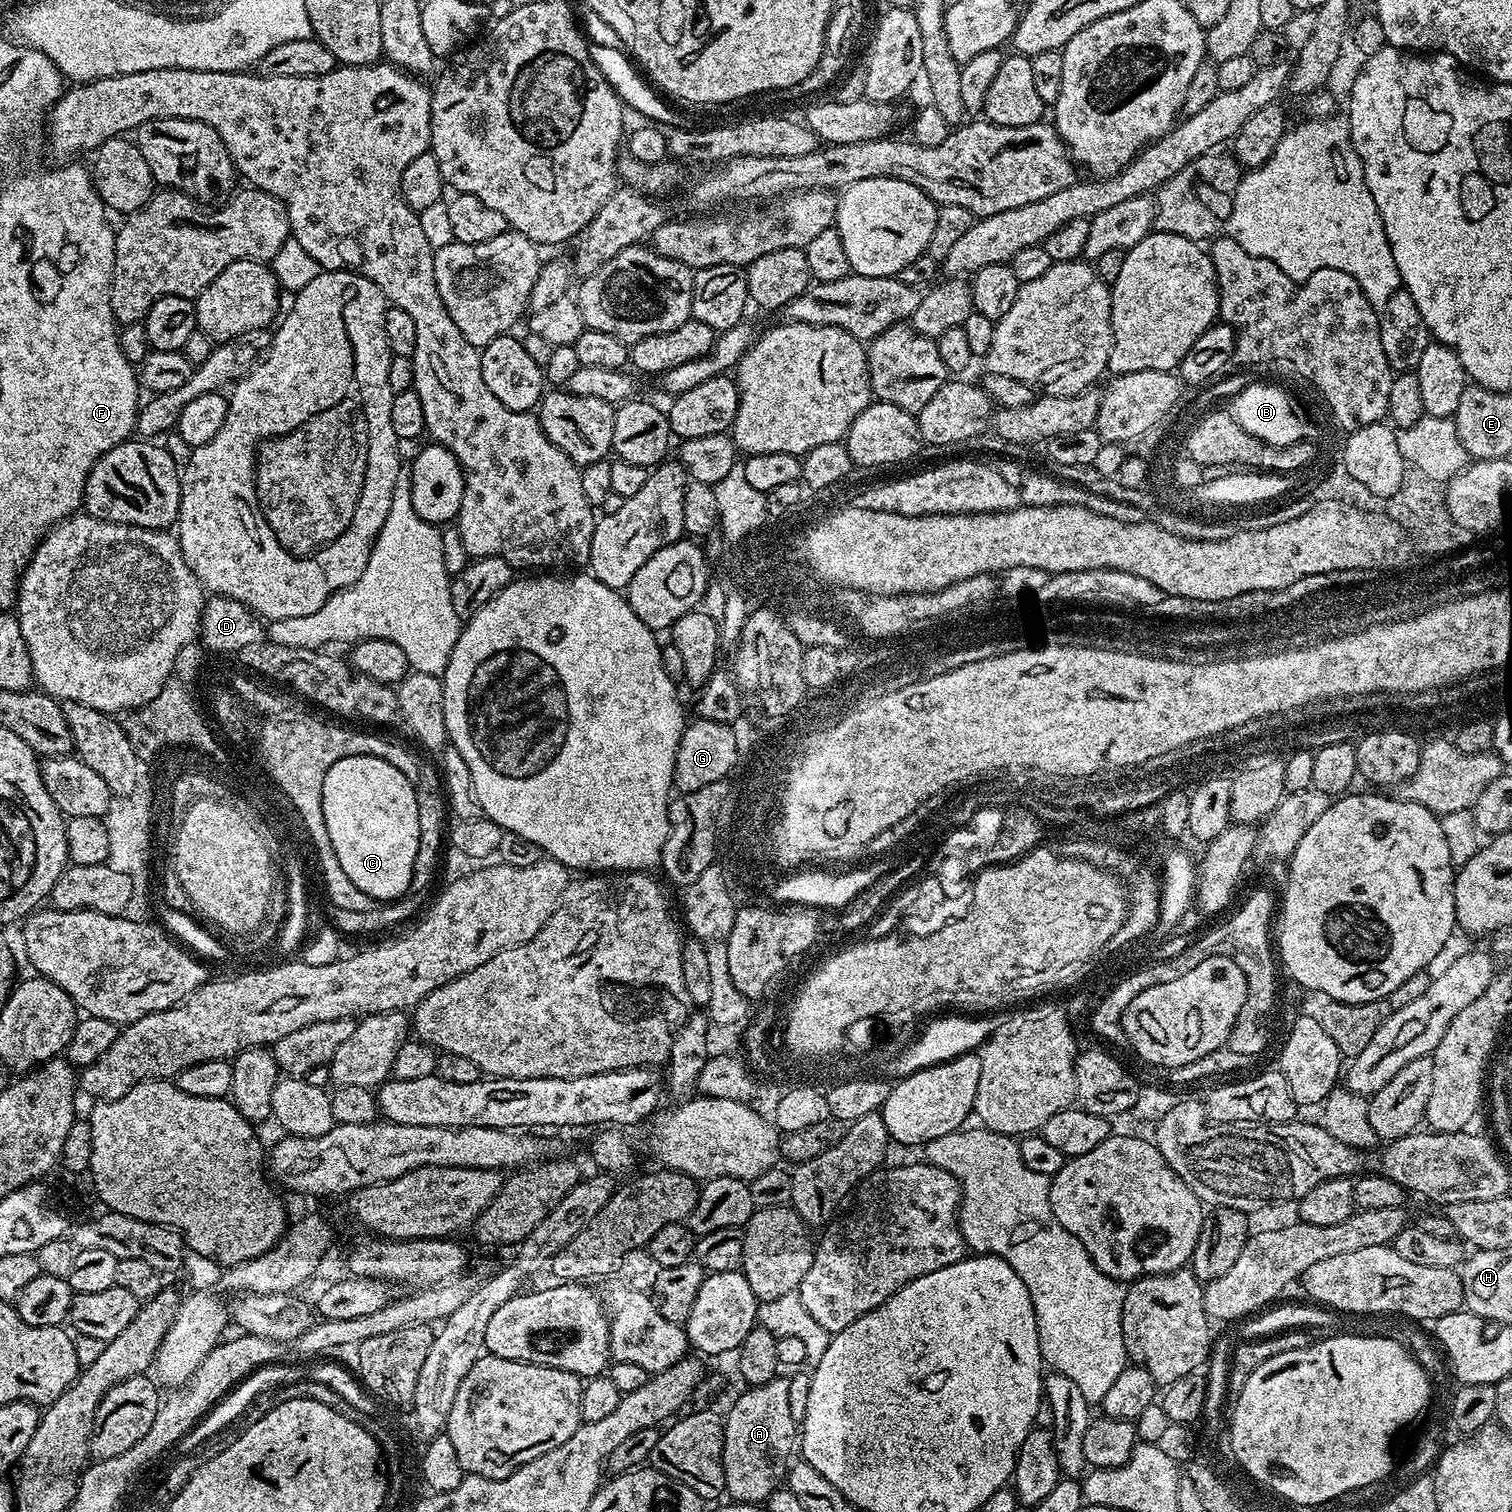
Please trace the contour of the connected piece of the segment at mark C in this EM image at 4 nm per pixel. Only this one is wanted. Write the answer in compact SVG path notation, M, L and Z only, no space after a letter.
M351 756L350 758L342 758L340 761L334 762L334 766L330 766L330 770L326 770L326 778L322 782L322 814L326 818L326 830L330 834L330 842L338 854L338 862L346 870L346 878L350 878L350 882L354 882L354 886L358 886L358 890L368 892L370 898L374 898L377 902L399 900L402 894L409 891L410 869L414 866L418 841L415 792L416 788L410 786L406 774L394 770L394 766L390 766L390 762L386 762L377 756Z

